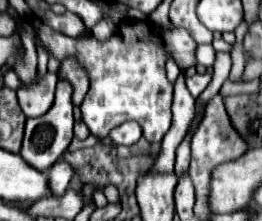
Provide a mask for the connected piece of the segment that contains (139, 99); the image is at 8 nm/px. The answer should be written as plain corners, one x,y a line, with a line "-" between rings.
124,17
118,23
116,33
106,41
98,41
92,35
74,39
40,21
38,39
58,61
72,57
84,67
90,89
80,105
80,111
88,129
94,129
94,137
106,137
110,129
134,119
140,123
146,141
160,143
172,121
170,107
174,89
166,79
166,61
174,59
180,69
196,67
196,41
192,35
180,27
158,27
150,19
138,21

